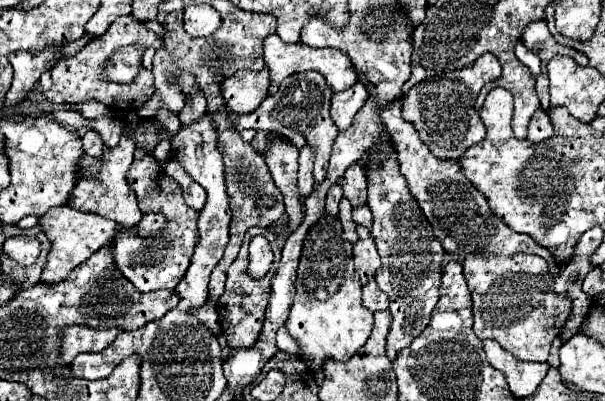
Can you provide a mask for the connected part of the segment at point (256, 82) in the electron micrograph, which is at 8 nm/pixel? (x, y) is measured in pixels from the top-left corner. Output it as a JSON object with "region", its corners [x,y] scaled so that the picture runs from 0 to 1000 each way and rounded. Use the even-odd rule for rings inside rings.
{"region":[[[397,175],[367,204],[367,244],[387,284],[413,284],[443,234],[443,175]]]}

